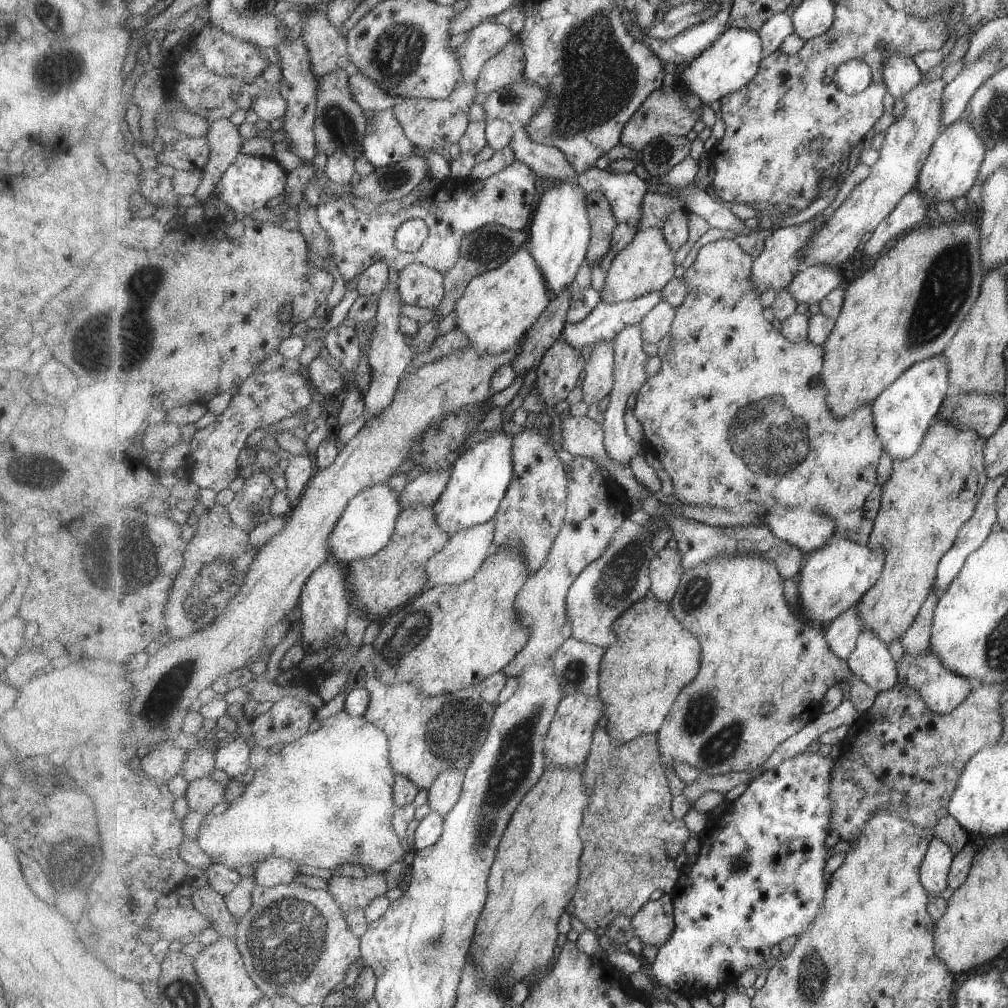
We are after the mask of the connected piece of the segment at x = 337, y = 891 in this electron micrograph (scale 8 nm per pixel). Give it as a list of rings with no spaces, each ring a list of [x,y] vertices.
[[[375,871],[363,878],[333,877],[328,881],[328,890],[335,896],[347,914],[354,910],[366,910],[373,900],[385,896],[389,890],[385,871]]]

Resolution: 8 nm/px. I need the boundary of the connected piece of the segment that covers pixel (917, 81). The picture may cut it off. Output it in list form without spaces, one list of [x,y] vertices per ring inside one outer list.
[[[893,51],[884,63],[884,78],[888,92],[896,98],[904,99],[905,94],[921,85],[924,75],[911,55]]]

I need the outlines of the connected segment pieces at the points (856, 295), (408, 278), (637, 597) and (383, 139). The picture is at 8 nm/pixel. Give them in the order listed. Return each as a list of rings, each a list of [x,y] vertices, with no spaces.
[[[955,219],[952,221],[959,222],[959,224],[949,226],[949,221],[946,221],[943,222],[944,224],[939,224],[938,226],[927,224],[925,228],[919,226],[919,228],[915,229],[915,232],[909,231],[909,234],[901,236],[897,241],[893,242],[881,254],[881,257],[877,258],[877,262],[873,262],[871,268],[867,268],[859,278],[847,286],[841,315],[837,319],[835,329],[831,332],[829,339],[824,345],[825,366],[822,376],[825,386],[829,390],[829,408],[833,410],[833,414],[837,418],[850,417],[857,411],[858,407],[874,404],[877,396],[884,393],[909,368],[912,368],[919,362],[923,362],[923,360],[944,353],[945,348],[947,348],[958,334],[969,312],[976,306],[977,300],[979,300],[981,295],[982,283],[985,277],[985,270],[983,270],[983,262],[981,261],[981,236],[979,236],[979,228],[969,221]]]
[[[415,262],[400,272],[398,290],[407,305],[436,310],[445,298],[445,274]]]
[[[627,518],[609,542],[601,557],[587,566],[569,590],[569,620],[573,626],[573,637],[580,642],[592,643],[606,650],[617,644],[616,621],[633,604],[646,598],[652,590],[651,562],[657,552],[651,546],[653,528]]]
[[[394,108],[379,110],[371,120],[373,132],[365,138],[364,158],[376,168],[398,164],[415,154],[415,144],[404,134]]]

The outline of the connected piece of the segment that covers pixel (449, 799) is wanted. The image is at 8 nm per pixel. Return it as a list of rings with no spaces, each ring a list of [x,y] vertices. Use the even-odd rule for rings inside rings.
[[[449,768],[437,776],[428,791],[428,804],[432,811],[437,810],[445,817],[459,803],[466,780],[466,772],[457,768]]]

